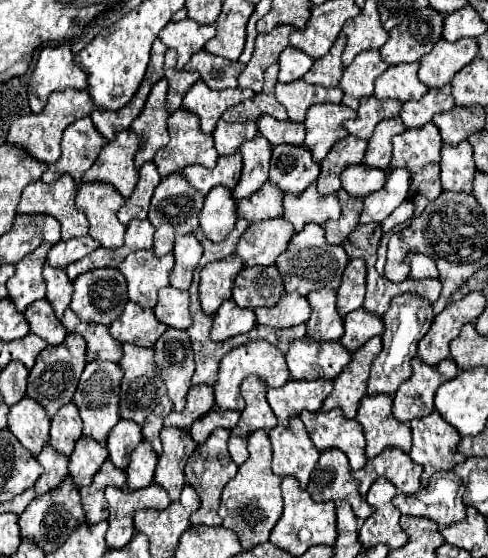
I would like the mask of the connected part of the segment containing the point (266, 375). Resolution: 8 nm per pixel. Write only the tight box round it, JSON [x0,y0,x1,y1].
[215,341,291,411]

